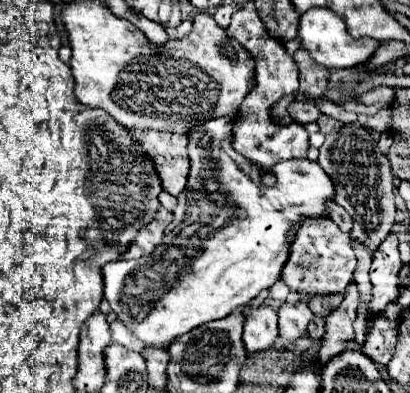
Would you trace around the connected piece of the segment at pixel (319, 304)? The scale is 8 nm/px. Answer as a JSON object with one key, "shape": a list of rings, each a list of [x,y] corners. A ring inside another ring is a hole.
{"shape":[[[334,294],[334,296],[324,296],[324,298],[314,298],[308,302],[310,310],[314,310],[314,314],[318,318],[328,318],[332,314],[332,310],[340,306],[340,302],[343,301],[344,296],[340,294]]]}

